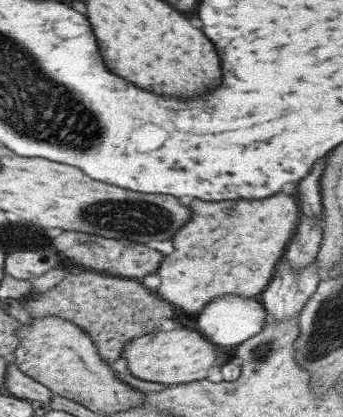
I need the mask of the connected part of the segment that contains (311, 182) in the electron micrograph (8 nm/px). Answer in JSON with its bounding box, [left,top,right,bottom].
[298,159,326,218]

